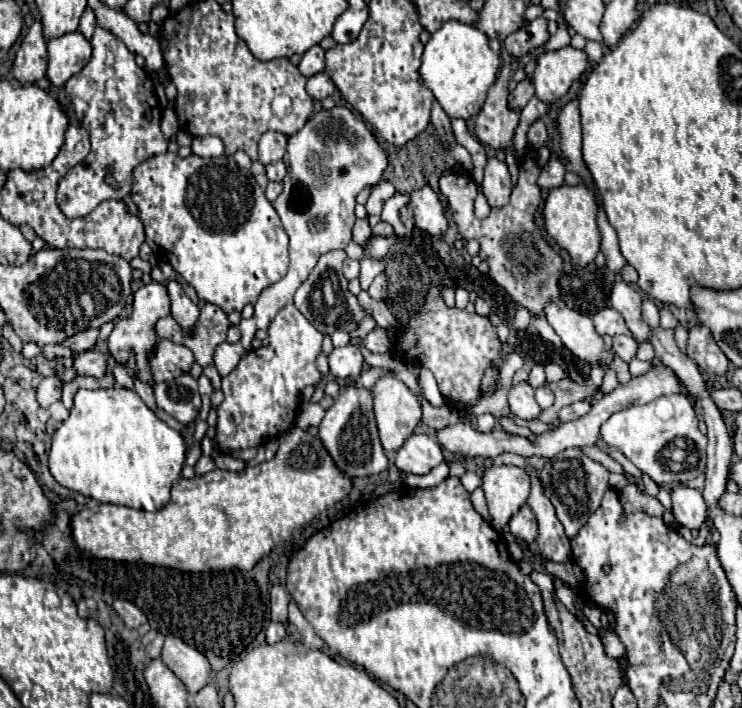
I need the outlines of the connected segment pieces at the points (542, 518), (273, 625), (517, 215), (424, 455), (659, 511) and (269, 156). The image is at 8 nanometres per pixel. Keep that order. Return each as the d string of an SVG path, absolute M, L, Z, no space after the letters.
M530 473L532 491L530 491L530 497L528 497L528 505L532 507L532 511L538 519L538 539L536 539L538 551L548 561L566 563L566 561L572 559L570 539L564 535L562 523L556 519L554 507L552 507L550 499L544 495L536 475L538 473Z
M270 621L270 625L266 627L266 641L268 643L278 643L280 639L284 639L284 635L286 635L284 625L278 623L278 621Z
M528 153L520 161L520 177L518 185L512 189L510 203L502 209L492 209L486 219L478 219L474 215L478 187L470 175L450 173L440 177L440 195L448 203L448 213L456 223L458 233L464 239L476 239L480 243L480 259L488 263L490 277L510 293L516 305L526 307L532 315L544 313L540 311L540 307L544 307L544 299L558 299L558 281L562 275L562 257L544 239L544 231L540 231L534 223L534 213L540 205L540 187L536 183L538 175L540 167L536 165L534 153Z
M412 435L396 455L396 467L406 473L426 475L444 461L442 449L430 435Z
M628 485L620 491L620 503L625 513L644 512L650 517L662 517L664 507L656 497L650 497L646 493L640 493L634 485Z
M268 131L262 135L260 139L260 163L262 165L270 165L276 163L284 157L284 147L286 147L286 135Z

